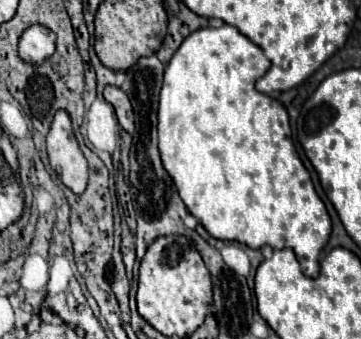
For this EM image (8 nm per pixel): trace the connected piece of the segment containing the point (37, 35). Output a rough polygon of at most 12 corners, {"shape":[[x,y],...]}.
{"shape":[[30,25],[18,41],[26,63],[54,53],[56,37],[42,25]]}

